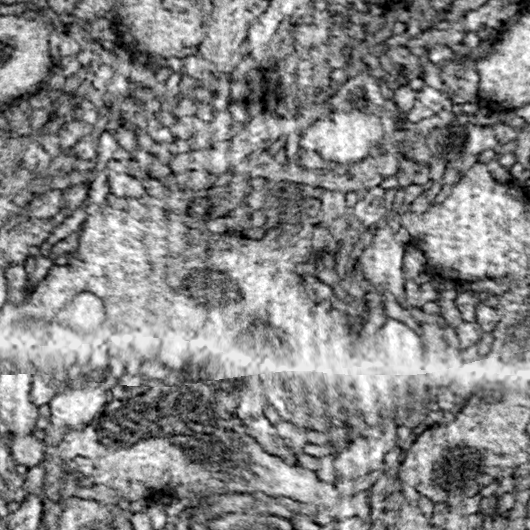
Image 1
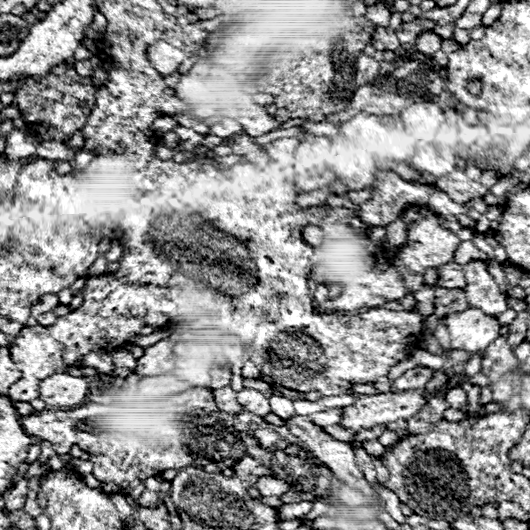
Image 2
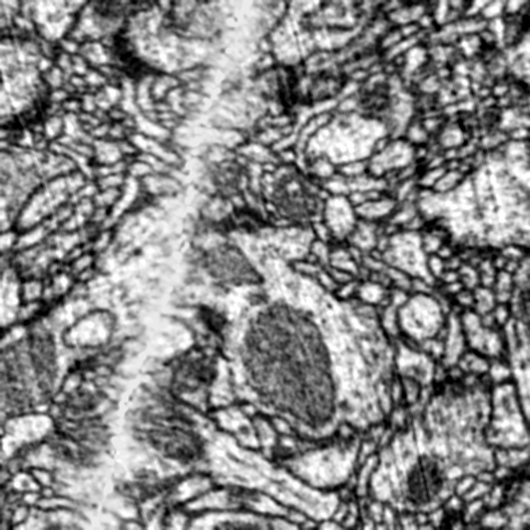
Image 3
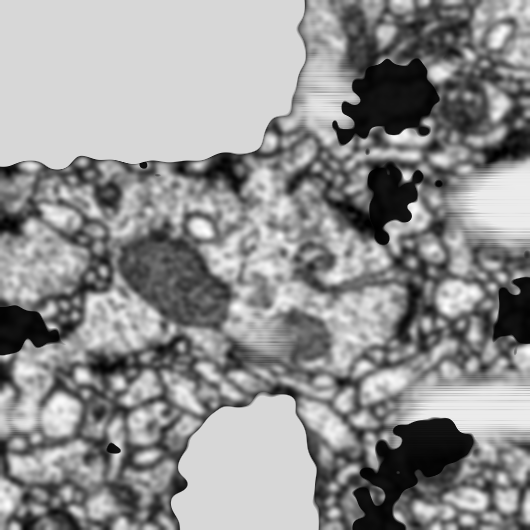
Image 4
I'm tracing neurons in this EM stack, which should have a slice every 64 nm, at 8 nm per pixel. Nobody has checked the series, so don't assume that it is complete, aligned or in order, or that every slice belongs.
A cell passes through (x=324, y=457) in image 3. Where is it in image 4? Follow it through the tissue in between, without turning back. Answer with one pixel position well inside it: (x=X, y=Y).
(x=387, y=383)

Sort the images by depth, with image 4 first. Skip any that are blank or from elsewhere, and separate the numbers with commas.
4, 2, 1, 3

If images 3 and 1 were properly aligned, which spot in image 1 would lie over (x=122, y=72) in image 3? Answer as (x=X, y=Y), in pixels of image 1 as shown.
(x=122, y=50)

